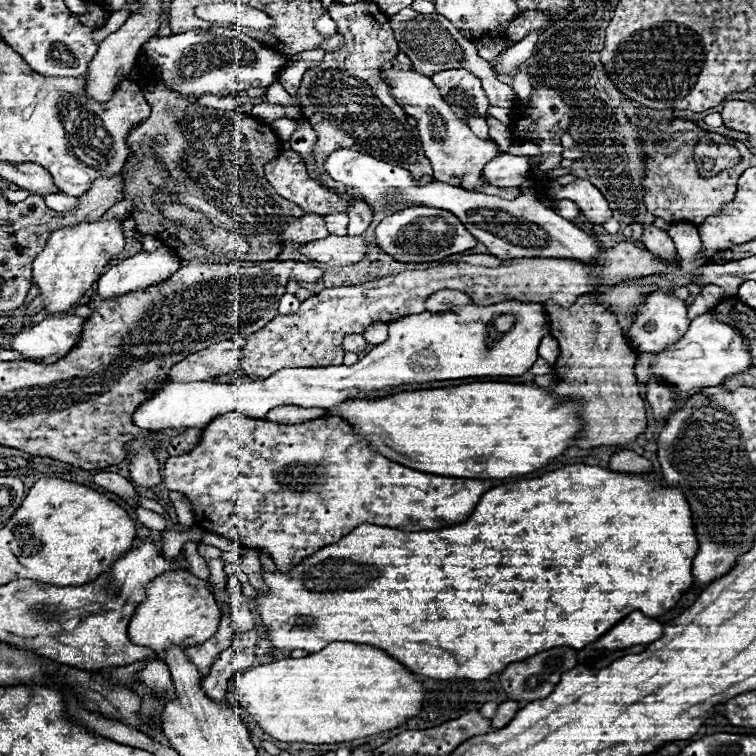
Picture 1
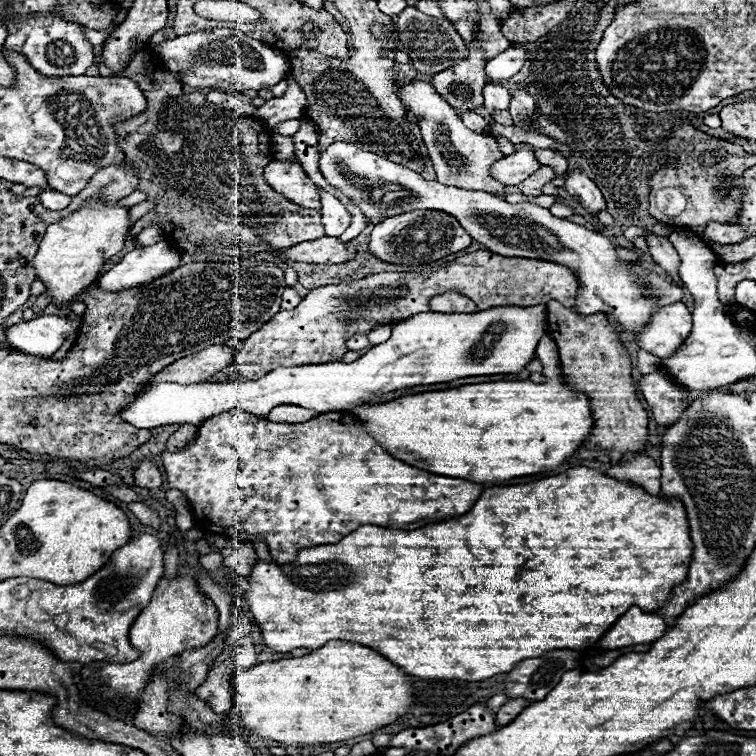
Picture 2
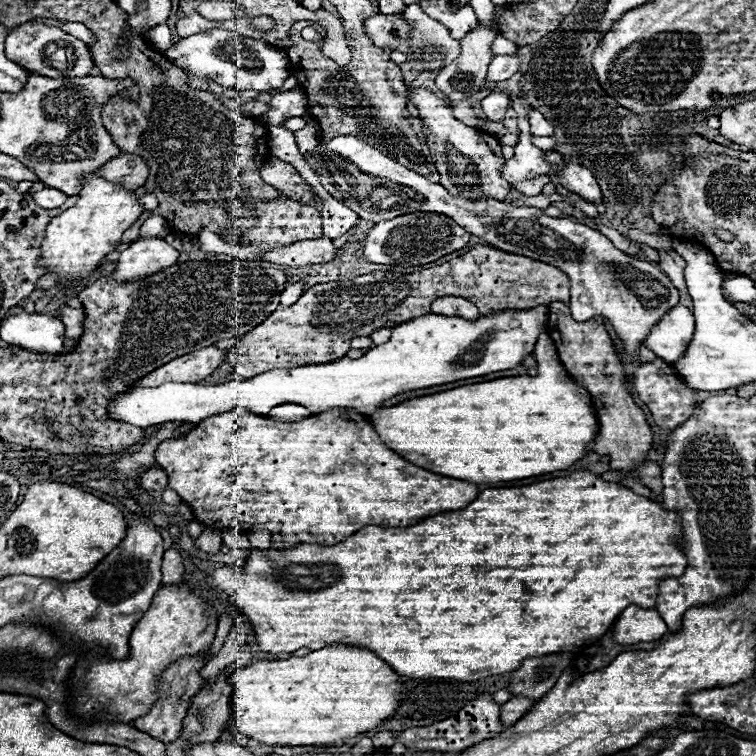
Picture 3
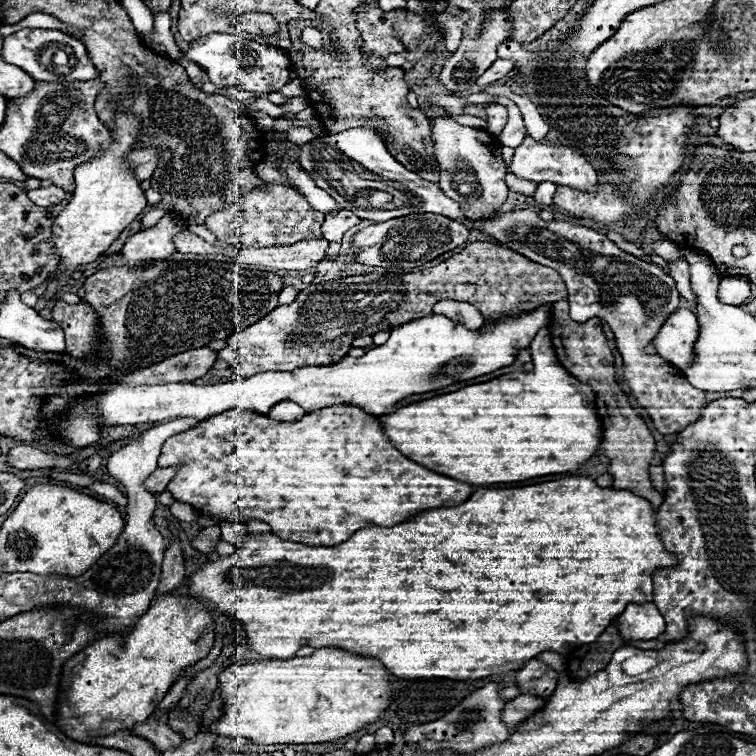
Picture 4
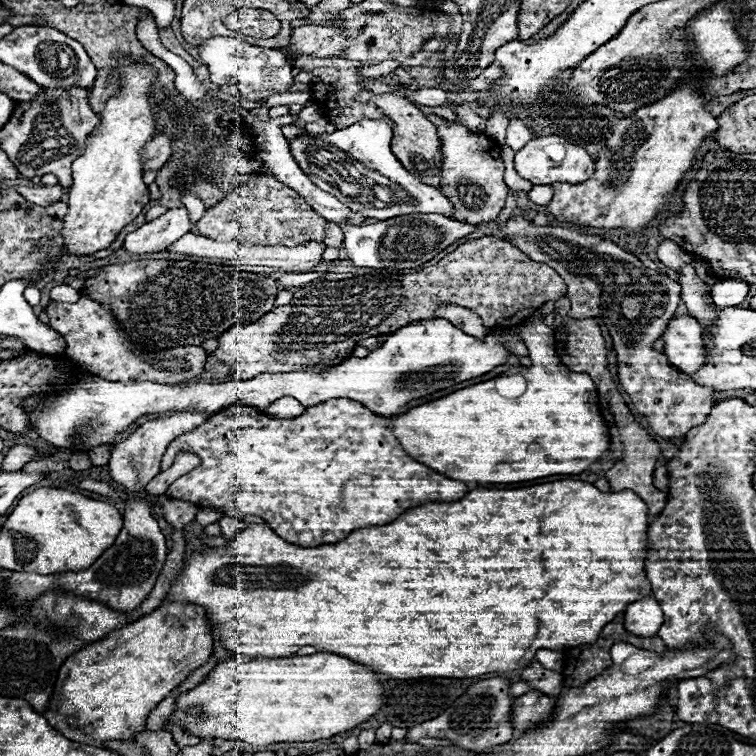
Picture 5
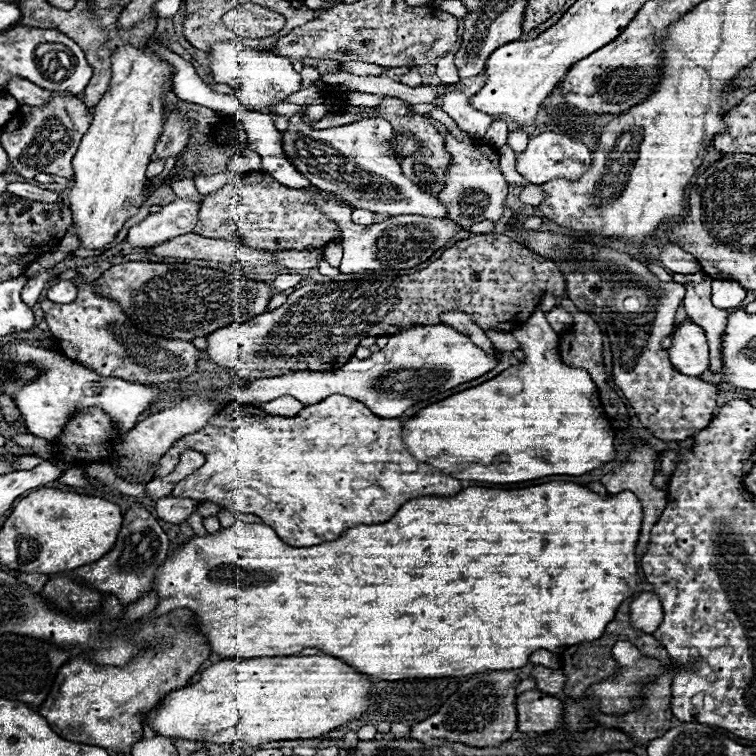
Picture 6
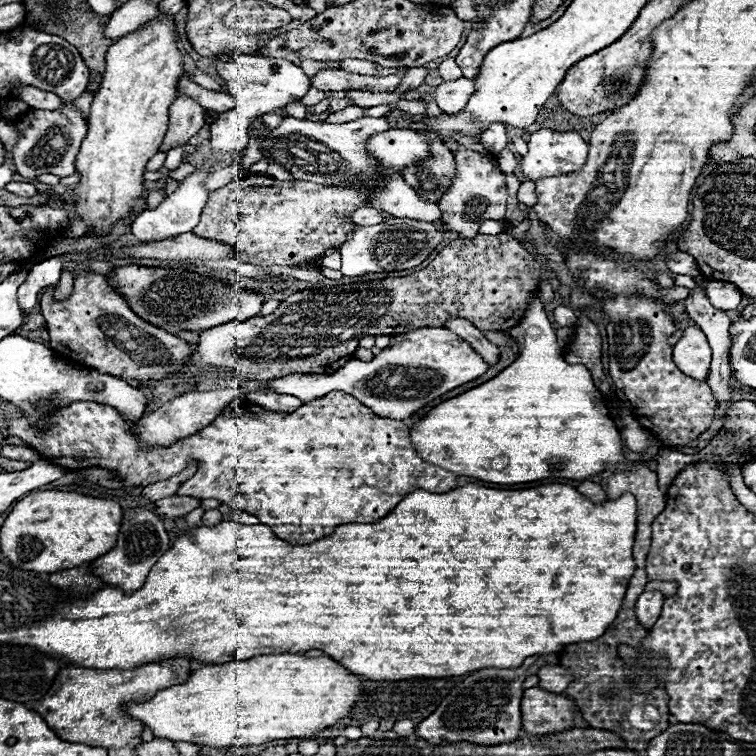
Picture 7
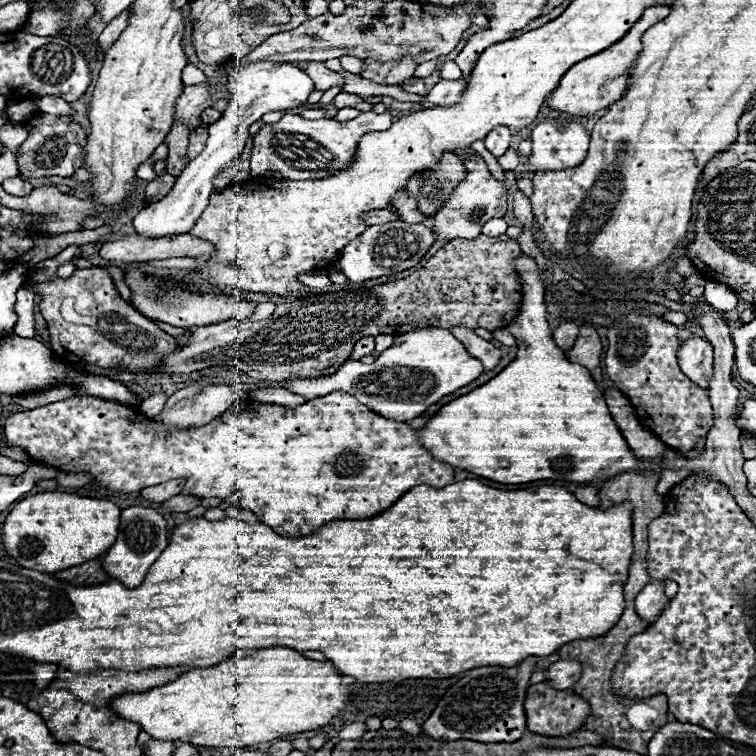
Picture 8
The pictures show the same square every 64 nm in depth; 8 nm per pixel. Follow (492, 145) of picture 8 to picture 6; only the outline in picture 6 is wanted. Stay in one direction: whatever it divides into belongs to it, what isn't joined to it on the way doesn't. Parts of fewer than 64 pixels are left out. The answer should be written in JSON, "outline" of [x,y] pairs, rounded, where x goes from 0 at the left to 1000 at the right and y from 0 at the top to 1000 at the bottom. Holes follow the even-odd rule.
{"outline":[[[653,159],[648,164],[648,169],[643,172],[640,177],[640,188],[646,193],[656,193],[656,196],[664,196],[669,190],[669,183],[672,183],[672,169],[669,169],[669,161],[667,159]]]}

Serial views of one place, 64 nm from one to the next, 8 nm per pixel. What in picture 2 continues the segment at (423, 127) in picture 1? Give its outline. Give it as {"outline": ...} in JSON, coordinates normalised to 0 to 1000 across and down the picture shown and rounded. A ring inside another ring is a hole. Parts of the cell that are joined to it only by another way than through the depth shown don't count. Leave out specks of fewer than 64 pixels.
{"outline":[[[566,108],[534,111],[526,119],[526,127],[532,130],[534,140],[545,146],[553,156],[553,167],[558,172],[561,190],[571,209],[579,241],[614,249],[614,251],[635,251],[635,254],[648,254],[648,257],[667,254],[667,243],[661,243],[656,235],[648,233],[651,214],[659,214],[659,209],[667,209],[667,204],[659,196],[656,183],[619,172],[606,156],[603,146]]]}

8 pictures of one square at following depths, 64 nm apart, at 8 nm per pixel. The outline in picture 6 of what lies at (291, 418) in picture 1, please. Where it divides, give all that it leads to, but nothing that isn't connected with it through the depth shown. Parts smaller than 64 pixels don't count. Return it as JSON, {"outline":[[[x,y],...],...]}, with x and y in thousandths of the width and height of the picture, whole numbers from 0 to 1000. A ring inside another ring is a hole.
{"outline":[[[370,524],[370,526],[362,526],[362,529],[354,529],[344,537],[349,545],[354,548],[368,548],[368,550],[392,550],[402,537],[386,526],[386,524]]]}

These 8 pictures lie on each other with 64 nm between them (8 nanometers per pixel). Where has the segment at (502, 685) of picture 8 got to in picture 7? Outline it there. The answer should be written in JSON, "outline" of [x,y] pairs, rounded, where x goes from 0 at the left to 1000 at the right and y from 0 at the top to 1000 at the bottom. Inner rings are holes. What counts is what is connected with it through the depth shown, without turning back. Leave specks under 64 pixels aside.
{"outline":[[[701,868],[696,870],[696,876],[688,884],[640,884],[640,886],[630,886],[622,889],[616,894],[616,899],[611,899],[603,910],[595,913],[595,918],[582,929],[582,934],[550,960],[550,974],[561,976],[571,984],[582,984],[582,981],[630,981],[630,984],[640,984],[640,987],[653,987],[656,981],[680,981],[688,968],[690,968],[690,947],[688,947],[688,929],[690,929],[690,918],[693,918],[693,899],[696,899],[696,886],[712,873],[712,870],[725,870],[725,868]]]}

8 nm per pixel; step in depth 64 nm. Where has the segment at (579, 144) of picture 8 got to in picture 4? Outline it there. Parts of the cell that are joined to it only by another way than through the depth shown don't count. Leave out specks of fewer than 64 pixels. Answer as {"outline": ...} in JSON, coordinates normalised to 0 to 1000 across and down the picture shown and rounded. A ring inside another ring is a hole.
{"outline":[[[701,180],[683,196],[680,212],[675,225],[693,238],[704,238],[704,241],[733,241],[733,243],[743,243],[751,249],[762,249],[762,251],[788,251],[788,225],[780,220],[778,209],[772,204],[767,204],[759,196],[751,196],[738,187],[709,188]]]}

